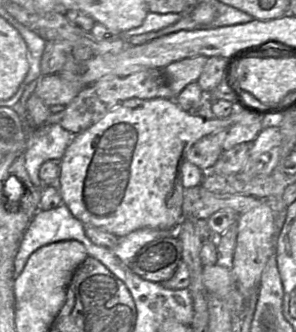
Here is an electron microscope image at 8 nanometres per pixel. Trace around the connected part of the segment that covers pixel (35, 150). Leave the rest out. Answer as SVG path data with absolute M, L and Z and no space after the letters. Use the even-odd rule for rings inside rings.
M59 124L28 131L25 167L34 186L44 187L40 168L48 160L61 161L74 135Z

